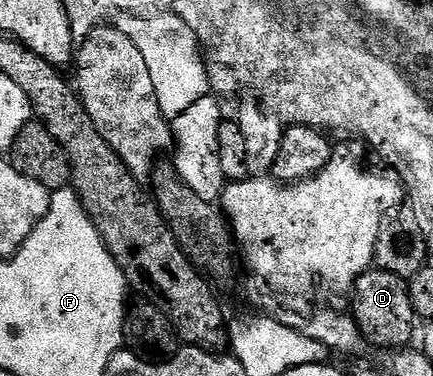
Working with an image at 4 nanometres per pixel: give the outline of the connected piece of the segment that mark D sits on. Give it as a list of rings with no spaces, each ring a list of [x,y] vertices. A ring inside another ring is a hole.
[[[372,267],[355,281],[354,297],[353,316],[368,346],[376,345],[379,349],[387,349],[386,351],[398,351],[414,342],[411,340],[415,337],[417,318],[410,286],[406,280],[391,272]]]

